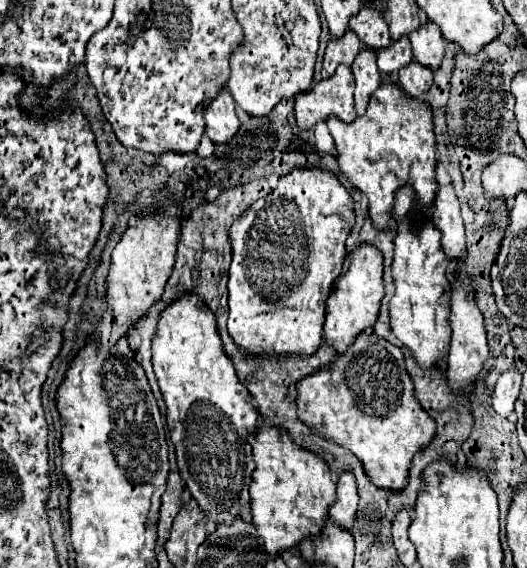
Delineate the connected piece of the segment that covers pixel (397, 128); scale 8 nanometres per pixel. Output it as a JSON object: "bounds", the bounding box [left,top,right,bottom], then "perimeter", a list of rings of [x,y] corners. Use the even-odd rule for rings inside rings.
{"bounds":[328,84,436,230],"perimeter":[[[386,84],[370,98],[368,110],[352,124],[330,116],[328,130],[338,150],[340,172],[348,178],[352,188],[368,198],[368,216],[378,230],[394,230],[394,196],[402,186],[410,186],[418,200],[418,206],[430,216],[436,198],[436,138],[432,110],[426,102],[408,98],[396,84]]]}

